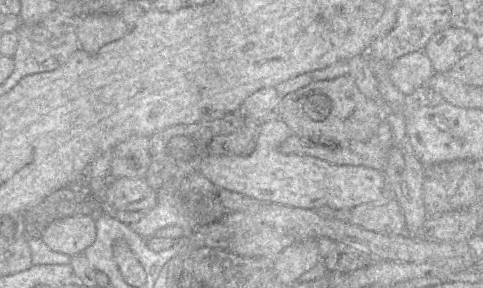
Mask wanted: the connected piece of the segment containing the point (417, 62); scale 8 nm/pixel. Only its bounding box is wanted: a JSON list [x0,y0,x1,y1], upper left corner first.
[389,51,434,96]

